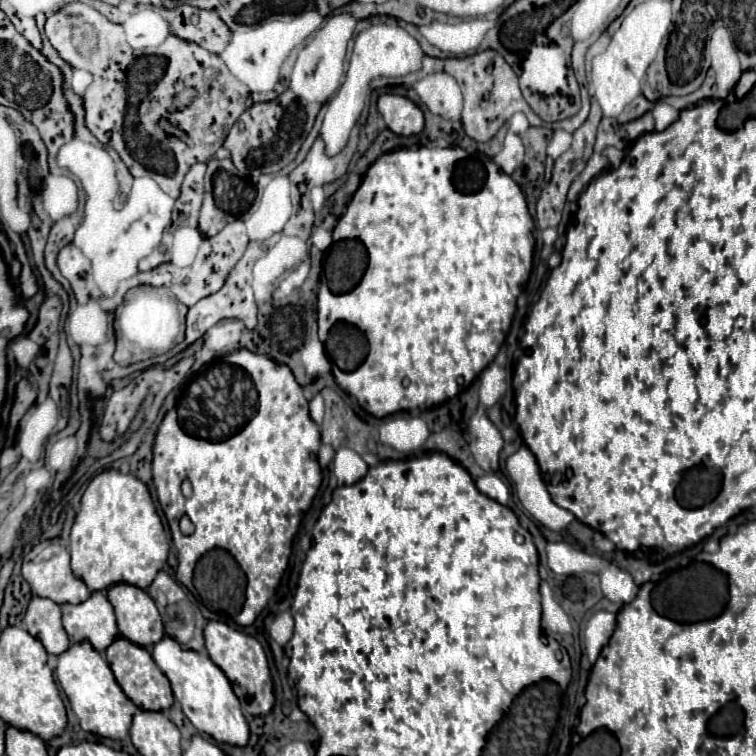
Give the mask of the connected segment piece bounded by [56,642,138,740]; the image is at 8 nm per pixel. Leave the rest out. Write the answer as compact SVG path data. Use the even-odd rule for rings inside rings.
M88 642L72 644L64 654L58 656L56 676L64 694L70 700L74 714L80 720L82 730L102 738L112 738L112 740L124 740L128 736L132 716L138 708L122 692L122 688L114 680L114 674L108 662L102 658L100 652L96 652Z

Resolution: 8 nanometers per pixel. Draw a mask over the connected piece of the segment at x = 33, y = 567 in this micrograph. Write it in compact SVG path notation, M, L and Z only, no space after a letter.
M64 548L48 560L26 558L22 576L36 596L50 598L56 604L82 604L90 596L86 584L72 574L70 554Z

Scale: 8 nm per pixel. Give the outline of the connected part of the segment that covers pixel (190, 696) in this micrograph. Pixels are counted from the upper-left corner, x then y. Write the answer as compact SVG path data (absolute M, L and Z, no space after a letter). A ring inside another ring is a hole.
M166 636L158 644L154 644L152 658L158 664L158 668L164 672L164 676L170 680L176 702L180 702L182 712L198 728L198 732L210 734L216 742L224 742L232 746L244 748L248 744L250 728L240 710L240 702L232 690L232 684L206 654L184 650L176 640Z

